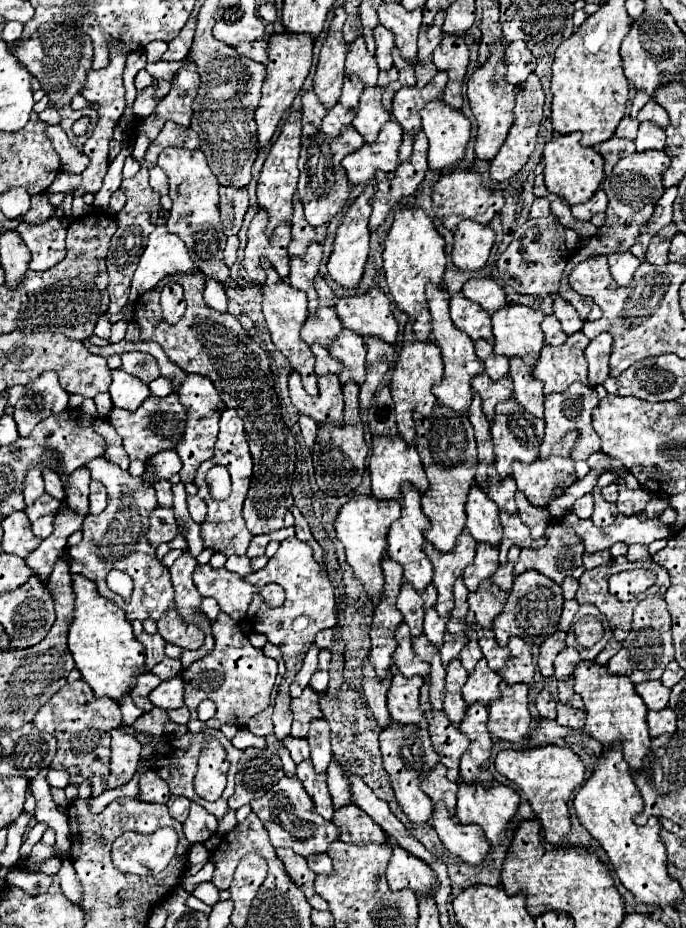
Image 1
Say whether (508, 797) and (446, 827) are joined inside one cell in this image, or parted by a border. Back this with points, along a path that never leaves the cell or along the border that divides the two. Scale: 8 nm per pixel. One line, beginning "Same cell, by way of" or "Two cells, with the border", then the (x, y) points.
Two cells, with the border (458, 822), (462, 824), (474, 823), (481, 826), (491, 845)

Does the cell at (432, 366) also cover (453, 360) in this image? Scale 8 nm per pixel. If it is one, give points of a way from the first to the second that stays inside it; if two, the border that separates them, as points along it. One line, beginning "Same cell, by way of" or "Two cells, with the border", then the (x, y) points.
Two cells, with the border (432, 338), (441, 348), (441, 357), (444, 363), (442, 379), (439, 381), (439, 384), (432, 388), (432, 392), (437, 398), (437, 403)

